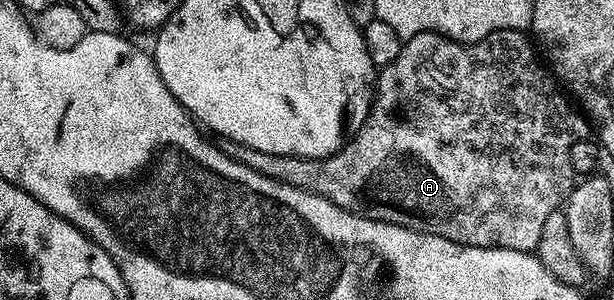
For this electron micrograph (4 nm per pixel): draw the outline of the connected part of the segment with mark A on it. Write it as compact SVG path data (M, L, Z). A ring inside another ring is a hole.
M498 30L485 36L480 42L466 44L454 42L452 38L447 38L443 34L421 32L417 36L406 39L402 43L397 58L378 71L371 99L371 111L367 113L367 120L360 130L354 131L343 143L343 149L337 150L325 158L298 158L292 154L261 152L248 146L242 146L240 142L224 141L221 149L233 160L244 162L249 168L253 168L253 172L261 172L261 176L269 176L269 180L278 180L278 182L284 182L293 188L313 192L317 196L337 204L341 209L359 214L363 218L397 224L417 232L441 236L445 240L453 240L457 244L466 246L496 246L502 250L533 252L541 238L541 228L545 224L545 220L549 220L552 212L564 205L567 195L571 192L571 187L577 181L577 176L569 164L569 148L577 139L588 137L589 134L587 131L587 126L589 130L588 119L578 109L575 111L571 107L570 101L572 102L572 99L557 85L556 79L552 77L548 67L541 61L532 39L524 31Z

